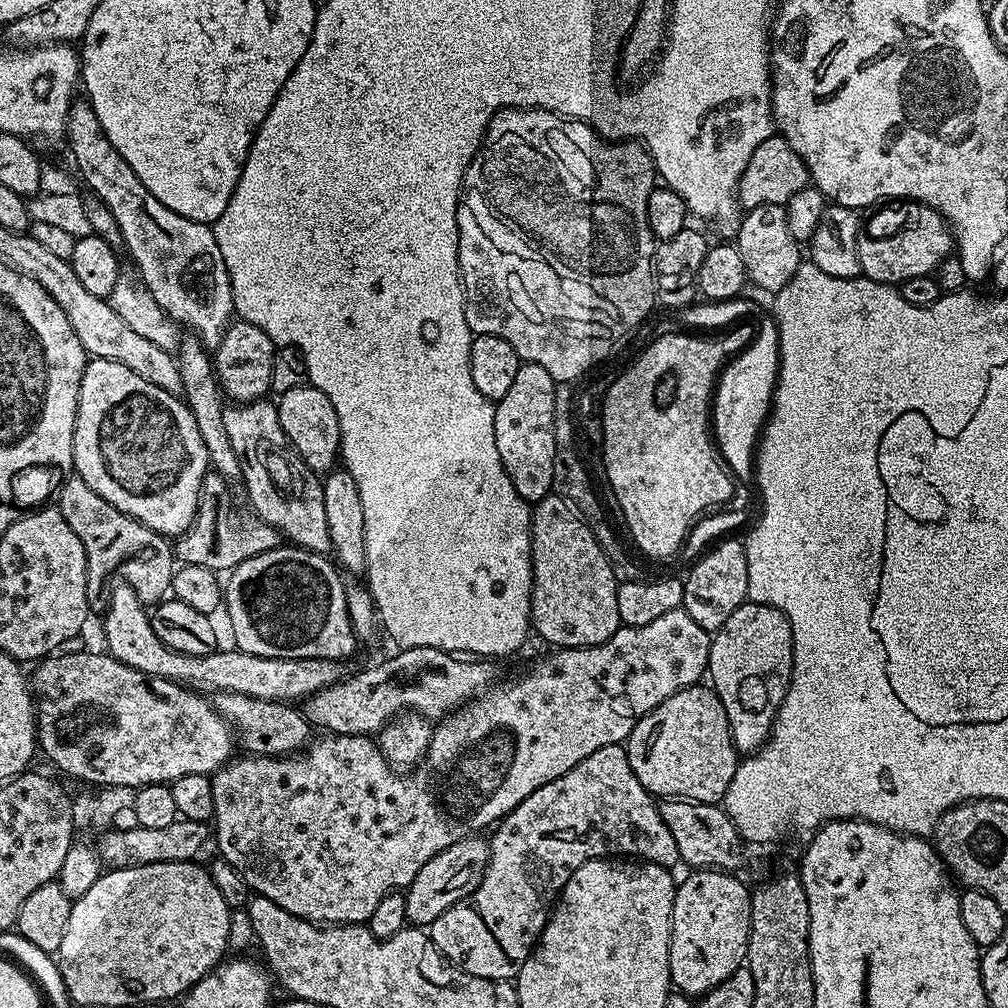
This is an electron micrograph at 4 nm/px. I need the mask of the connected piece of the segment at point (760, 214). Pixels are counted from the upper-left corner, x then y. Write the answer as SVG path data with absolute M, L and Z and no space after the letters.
M763 204L757 208L749 208L743 213L735 229L737 232L734 243L738 254L742 254L742 262L748 271L749 281L753 285L756 283L768 294L782 290L782 286L786 286L786 282L794 278L802 263L801 245L794 238L794 234L790 234L790 226L786 226L784 210L785 205L782 204Z

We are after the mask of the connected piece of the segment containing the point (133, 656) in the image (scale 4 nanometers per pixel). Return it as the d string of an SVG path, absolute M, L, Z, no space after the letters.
M127 582L117 583L117 588L107 593L108 609L104 612L104 640L108 643L107 655L134 670L142 670L151 676L174 680L185 686L212 688L216 692L246 694L263 700L300 702L318 690L336 684L346 675L343 660L322 658L262 658L239 650L217 650L205 656L182 654L170 650L158 634L154 634L152 621L140 595Z

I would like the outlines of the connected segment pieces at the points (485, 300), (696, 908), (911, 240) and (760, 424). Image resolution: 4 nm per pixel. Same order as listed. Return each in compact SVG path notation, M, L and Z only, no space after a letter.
M504 108L501 112L493 116L488 127L484 129L484 139L480 142L480 149L476 156L468 164L468 169L464 172L464 183L460 189L460 207L456 209L456 221L458 222L458 234L460 235L460 245L458 246L458 258L460 259L460 281L464 284L464 309L466 310L466 322L472 327L473 333L477 336L497 336L506 338L510 346L520 355L521 361L537 364L550 374L557 382L576 382L583 372L588 372L599 360L604 360L616 348L616 343L623 338L627 332L632 332L648 315L652 312L652 307L657 307L656 282L652 271L652 256L656 253L657 241L650 230L648 221L648 203L652 189L657 187L658 177L656 175L656 165L652 162L652 156L640 142L613 142L605 140L593 130L591 124L583 124L581 120L569 120L563 116L557 116L555 112L547 112L545 108Z
M701 868L692 870L687 873L689 876L685 880L681 879L676 886L676 897L674 898L674 910L672 911L672 933L670 934L670 950L668 951L668 969L670 970L670 978L672 979L671 987L677 993L683 994L689 998L699 998L705 996L710 990L714 990L714 986L718 986L718 982L726 982L726 978L730 978L730 974L734 974L739 968L745 967L748 959L748 935L752 932L752 892L742 881L739 875L722 872L714 868Z
M896 202L893 208L877 207L872 217L865 219L858 234L858 258L860 270L869 280L877 280L883 284L899 286L904 281L919 276L932 276L935 268L954 252L954 237L949 221L938 210L929 204L915 202Z
M768 318L761 322L760 332L758 328L752 343L721 371L710 405L710 428L714 433L714 443L721 461L727 465L733 477L753 475L758 441L770 415L779 371L780 333L776 330L775 319Z

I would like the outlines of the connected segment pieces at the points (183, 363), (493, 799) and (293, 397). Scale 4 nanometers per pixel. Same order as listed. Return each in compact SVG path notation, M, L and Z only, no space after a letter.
M195 338L181 339L175 357L182 378L182 399L194 414L194 422L198 422L198 434L202 434L202 442L206 442L209 465L221 478L231 482L232 479L240 476L240 463L238 454L234 454L234 446L230 446L230 437L226 434L225 407L218 381L214 375L213 357L209 349Z
M683 607L670 610L670 614L662 614L662 618L658 618L654 622L650 622L647 626L634 626L633 628L620 627L614 635L606 638L606 642L595 644L589 648L561 648L559 650L549 651L549 656L544 656L532 669L529 670L525 676L520 676L517 680L508 680L505 684L501 682L493 683L492 687L486 692L481 692L479 696L475 696L469 700L467 704L463 704L461 708L456 709L450 716L445 716L433 727L432 737L430 738L428 749L411 770L400 771L389 764L386 757L380 752L380 746L372 736L337 736L335 734L324 734L321 740L313 739L303 750L286 756L258 756L255 754L244 754L244 757L233 758L228 761L224 767L217 770L212 776L212 785L214 786L214 844L220 847L220 852L224 855L224 860L249 884L253 889L251 890L255 895L265 896L270 898L270 902L274 902L278 906L282 906L282 910L286 910L290 914L294 914L303 920L309 920L311 924L318 924L321 926L335 926L338 924L364 924L372 915L374 910L378 907L378 902L382 898L386 898L388 892L396 890L407 889L409 884L414 882L414 878L418 874L418 870L422 870L422 866L426 866L426 862L430 862L430 858L434 858L434 854L438 854L442 850L446 850L450 846L454 846L454 842L464 840L466 837L473 834L483 833L484 827L495 825L497 822L504 819L508 813L513 812L521 802L530 794L534 794L534 790L538 790L542 786L546 786L546 782L554 782L554 778L562 778L562 774L566 774L566 770L570 770L574 766L578 766L578 762L582 762L582 758L590 758L590 754L594 754L594 750L598 750L602 746L610 746L611 744L624 744L628 736L634 730L634 726L646 714L654 711L659 704L666 702L666 698L670 698L674 694L678 694L687 688L697 687L701 683L700 679L705 679L708 670L708 659L710 658L710 646L712 645L712 638L709 632L702 630L702 626L698 626L698 622L694 622L694 618L690 618L690 614L686 614Z
M311 386L295 388L279 393L276 409L286 438L291 442L292 449L306 462L306 466L317 474L333 471L340 455L340 431L338 414L334 414L330 398L326 398L322 390Z

